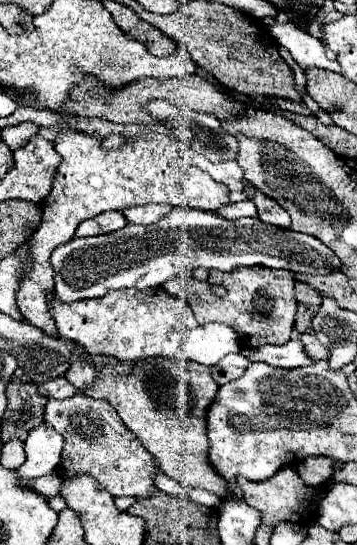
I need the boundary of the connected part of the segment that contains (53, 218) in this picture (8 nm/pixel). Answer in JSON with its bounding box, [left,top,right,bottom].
[17,118,231,336]

